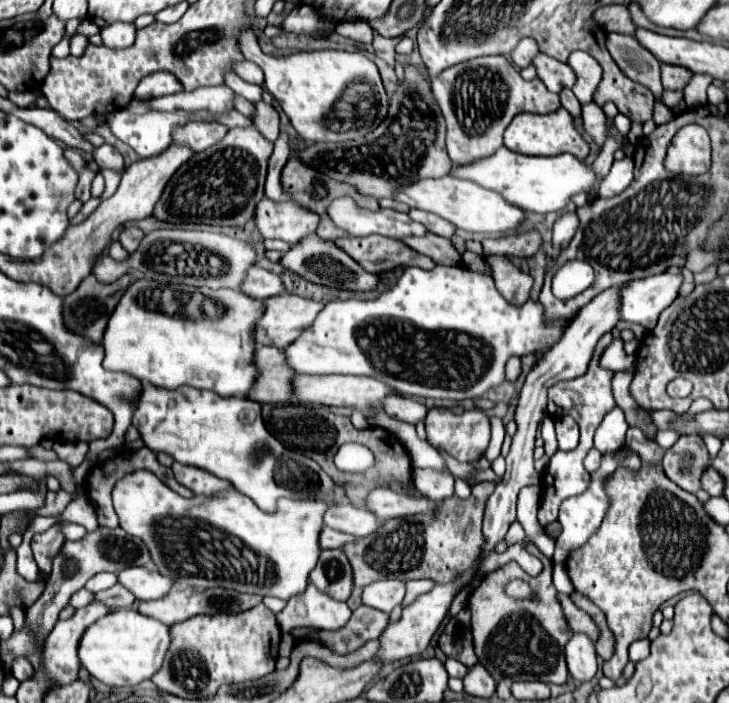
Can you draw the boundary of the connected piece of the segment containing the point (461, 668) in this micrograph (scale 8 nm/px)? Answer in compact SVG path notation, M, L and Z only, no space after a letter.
M447 659L445 669L447 669L449 677L459 677L459 679L463 679L463 677L467 675L467 667L465 667L463 663L457 663L457 659Z

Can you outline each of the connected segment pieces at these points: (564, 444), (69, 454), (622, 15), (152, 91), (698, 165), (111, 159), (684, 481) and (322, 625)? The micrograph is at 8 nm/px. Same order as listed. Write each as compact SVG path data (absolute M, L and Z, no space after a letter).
M565 415L561 419L555 419L555 431L557 431L557 439L559 439L559 449L571 451L573 447L577 447L577 443L579 443L579 427L577 427L573 417Z
M57 441L57 443L53 445L53 451L55 451L55 453L59 455L59 459L63 459L69 467L77 469L77 467L83 463L83 459L85 459L85 455L87 455L87 451L89 451L89 445L87 445L85 441L73 441L73 443Z
M609 5L609 7L599 7L593 15L595 23L599 23L605 31L617 31L625 35L633 35L635 25L629 19L627 7L623 5Z
M157 71L141 79L141 83L135 89L135 97L163 97L163 95L173 95L183 91L181 81L169 71Z
M697 123L681 127L667 147L663 165L675 175L707 173L711 167L711 145L707 131Z
M101 145L99 149L93 151L93 159L99 165L99 169L113 169L113 171L123 171L123 157L111 147L111 145Z
M681 435L663 457L665 475L689 493L699 491L699 477L707 465L709 453L699 435Z
M309 583L309 587L303 591L303 593L297 593L289 599L287 607L277 613L277 625L281 631L289 631L293 627L317 627L317 629L337 629L337 627L343 627L347 621L349 621L349 615L351 615L351 609L347 607L347 603L343 601L337 601L329 595L323 595L323 591L319 591L315 585Z

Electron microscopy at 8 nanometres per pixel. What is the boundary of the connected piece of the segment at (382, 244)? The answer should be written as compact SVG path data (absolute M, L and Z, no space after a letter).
M381 235L369 237L347 237L335 241L343 247L353 259L357 259L369 273L383 273L395 267L411 267L417 265L421 269L433 269L435 263L407 247L405 243Z

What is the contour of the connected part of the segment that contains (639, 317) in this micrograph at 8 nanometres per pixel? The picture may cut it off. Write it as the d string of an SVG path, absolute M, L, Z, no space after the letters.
M661 273L647 279L631 281L621 293L621 319L643 325L651 331L665 307L669 307L679 295L683 275Z

